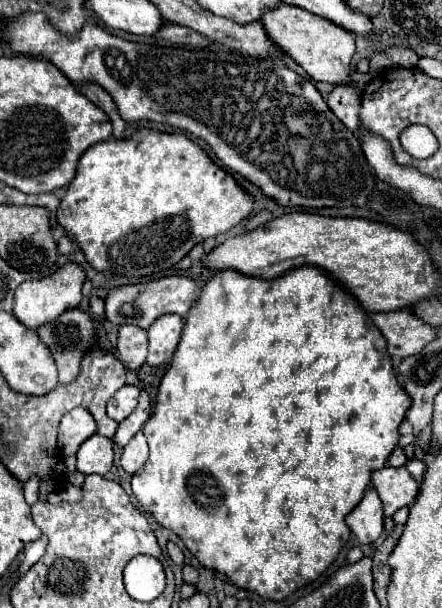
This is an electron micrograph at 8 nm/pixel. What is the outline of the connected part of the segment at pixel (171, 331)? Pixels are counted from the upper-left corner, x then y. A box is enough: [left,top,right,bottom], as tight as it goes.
[147,315,183,367]

